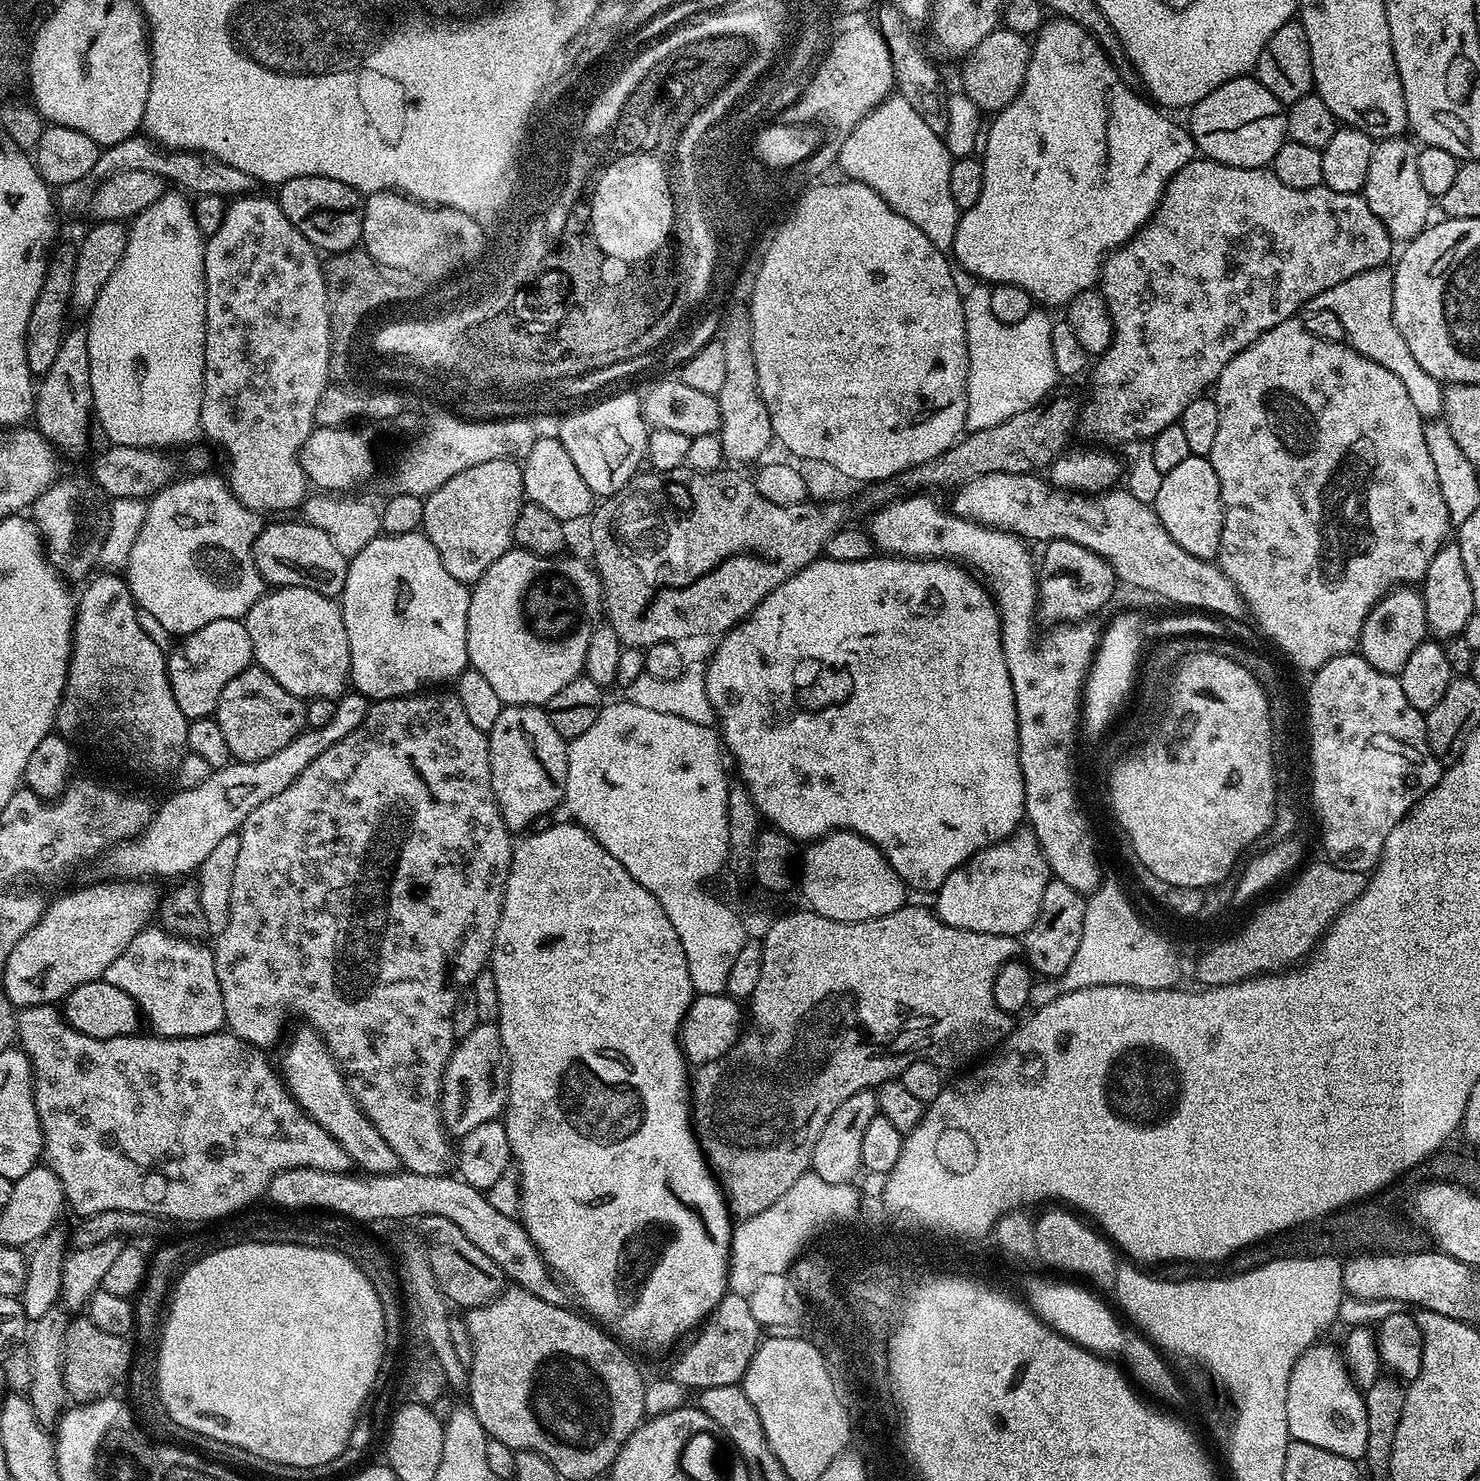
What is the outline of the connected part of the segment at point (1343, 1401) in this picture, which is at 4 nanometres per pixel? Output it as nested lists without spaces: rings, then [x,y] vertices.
[[[1313,1346],[1308,1348],[1299,1359],[1296,1360],[1296,1366],[1290,1376],[1290,1386],[1286,1390],[1286,1426],[1293,1437],[1300,1439],[1302,1442],[1310,1442],[1317,1444],[1322,1450],[1330,1450],[1331,1452],[1340,1452],[1346,1458],[1356,1460],[1358,1454],[1364,1451],[1364,1397],[1358,1394],[1356,1384],[1348,1378],[1348,1367],[1342,1363],[1342,1352],[1339,1347],[1336,1348],[1320,1348],[1321,1346]]]

